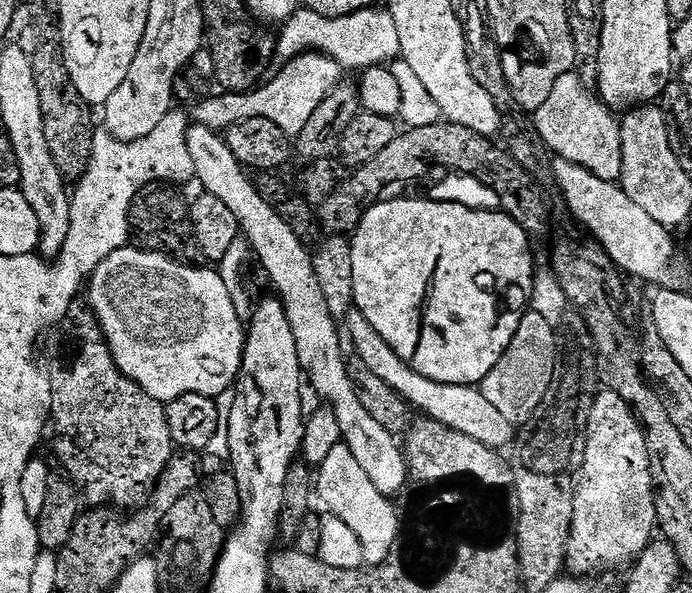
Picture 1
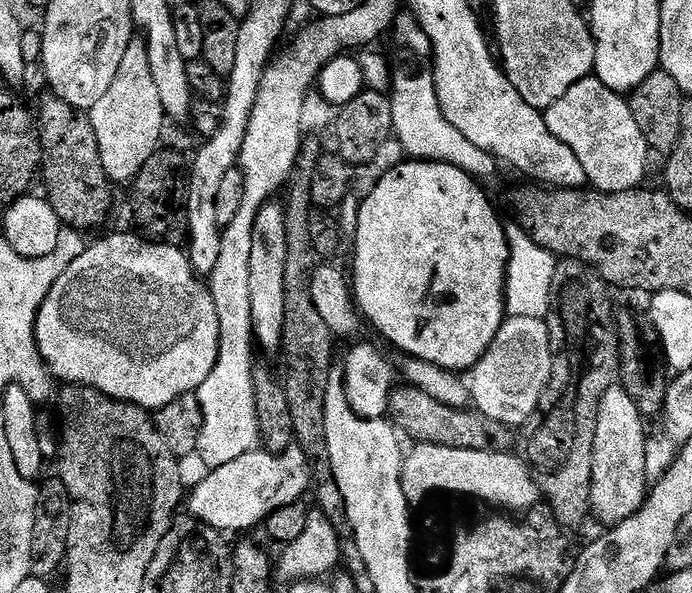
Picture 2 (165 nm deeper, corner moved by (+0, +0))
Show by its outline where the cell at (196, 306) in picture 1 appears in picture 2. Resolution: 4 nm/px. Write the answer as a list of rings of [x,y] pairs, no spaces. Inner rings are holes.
[[[116,232],[97,244],[89,243],[77,260],[60,275],[58,282],[50,290],[50,294],[42,302],[40,313],[36,316],[36,345],[40,356],[44,360],[44,367],[57,381],[65,385],[96,388],[102,394],[113,396],[116,400],[127,400],[130,404],[137,404],[140,408],[159,410],[174,402],[179,396],[195,393],[196,389],[210,378],[210,370],[218,362],[220,349],[220,327],[218,326],[218,313],[212,301],[209,289],[199,284],[197,273],[193,272],[188,257],[177,245],[157,244],[155,242],[142,242],[139,235],[131,236],[128,232]]]

